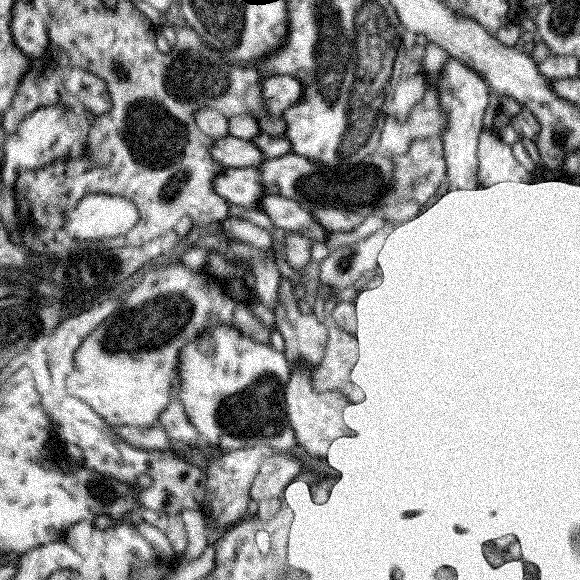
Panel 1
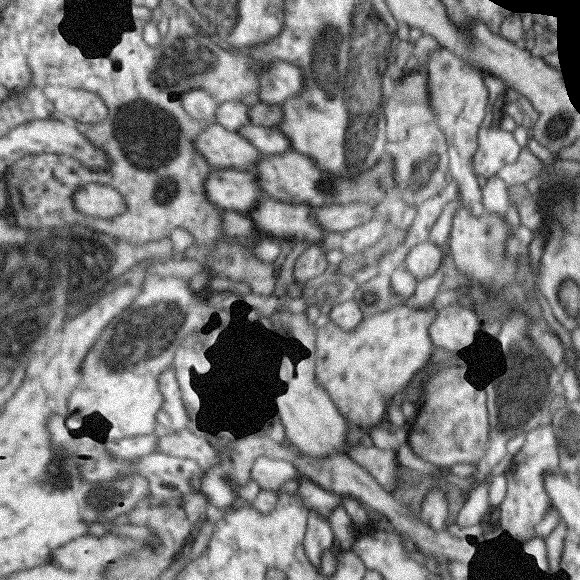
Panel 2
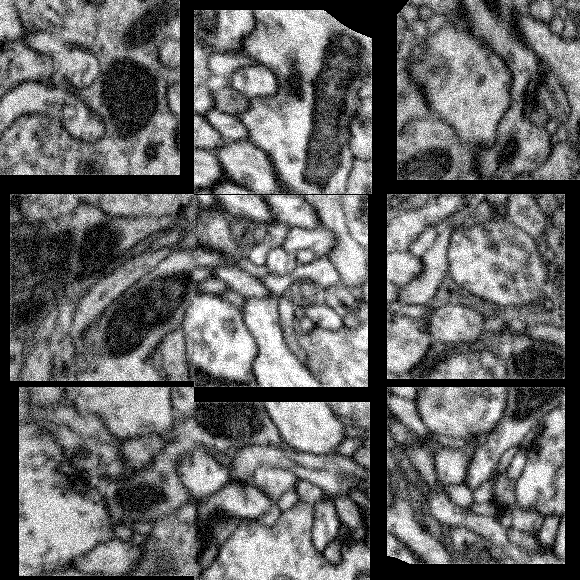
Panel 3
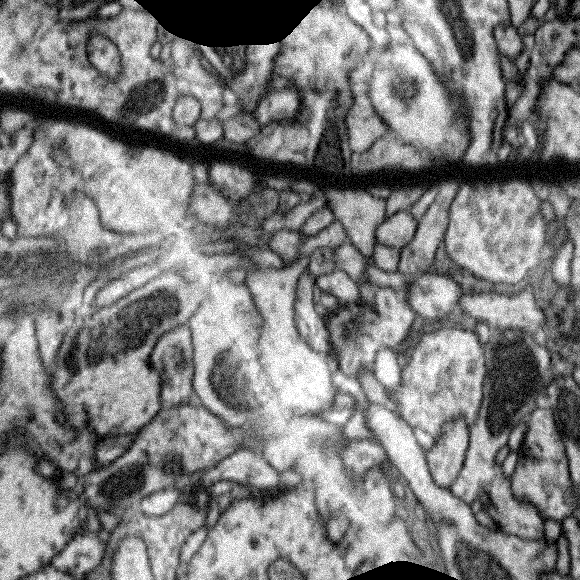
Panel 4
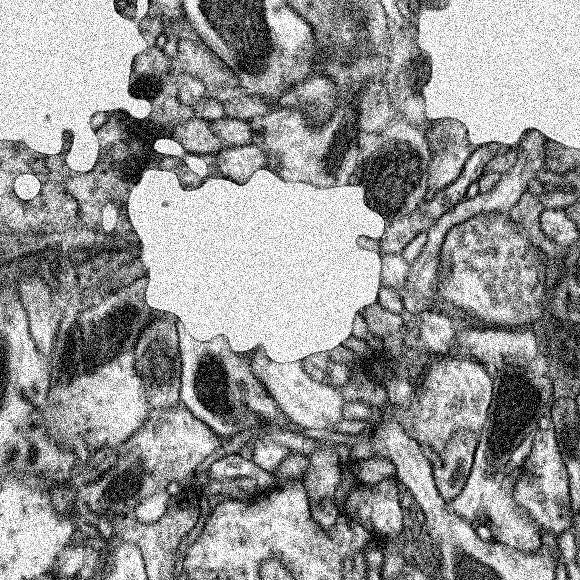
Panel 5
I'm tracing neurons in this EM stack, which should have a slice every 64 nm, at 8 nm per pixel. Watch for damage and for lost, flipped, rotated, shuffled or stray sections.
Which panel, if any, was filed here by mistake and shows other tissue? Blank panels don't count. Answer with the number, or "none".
none

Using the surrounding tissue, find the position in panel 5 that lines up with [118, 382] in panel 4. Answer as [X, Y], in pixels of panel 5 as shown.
[114, 389]

